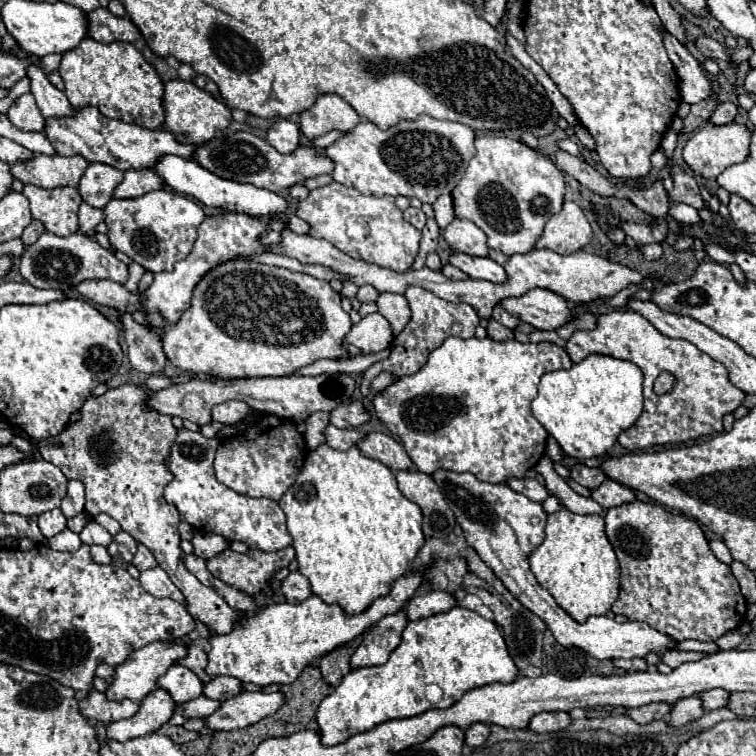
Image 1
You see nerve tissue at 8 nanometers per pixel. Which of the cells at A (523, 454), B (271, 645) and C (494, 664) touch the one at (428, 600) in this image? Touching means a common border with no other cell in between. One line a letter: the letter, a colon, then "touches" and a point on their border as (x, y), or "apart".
A: apart
B: touches (412, 597)
C: touches (434, 613)

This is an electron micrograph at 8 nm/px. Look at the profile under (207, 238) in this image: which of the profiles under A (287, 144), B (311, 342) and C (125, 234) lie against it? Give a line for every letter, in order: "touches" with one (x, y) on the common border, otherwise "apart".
A: apart
B: touches (200, 280)
C: touches (190, 250)

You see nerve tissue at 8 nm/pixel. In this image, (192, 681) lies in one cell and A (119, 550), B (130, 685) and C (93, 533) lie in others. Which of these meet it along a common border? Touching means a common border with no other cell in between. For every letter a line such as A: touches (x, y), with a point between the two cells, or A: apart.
A: apart
B: touches (164, 674)
C: apart

